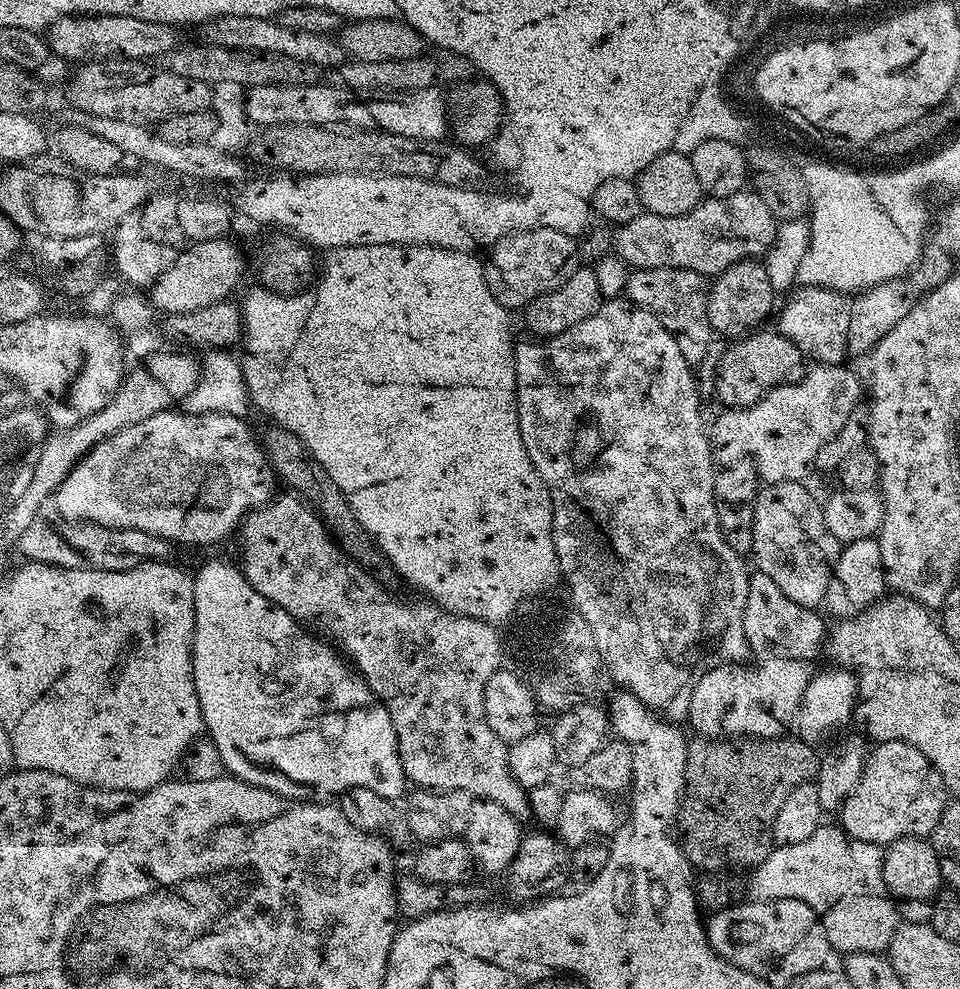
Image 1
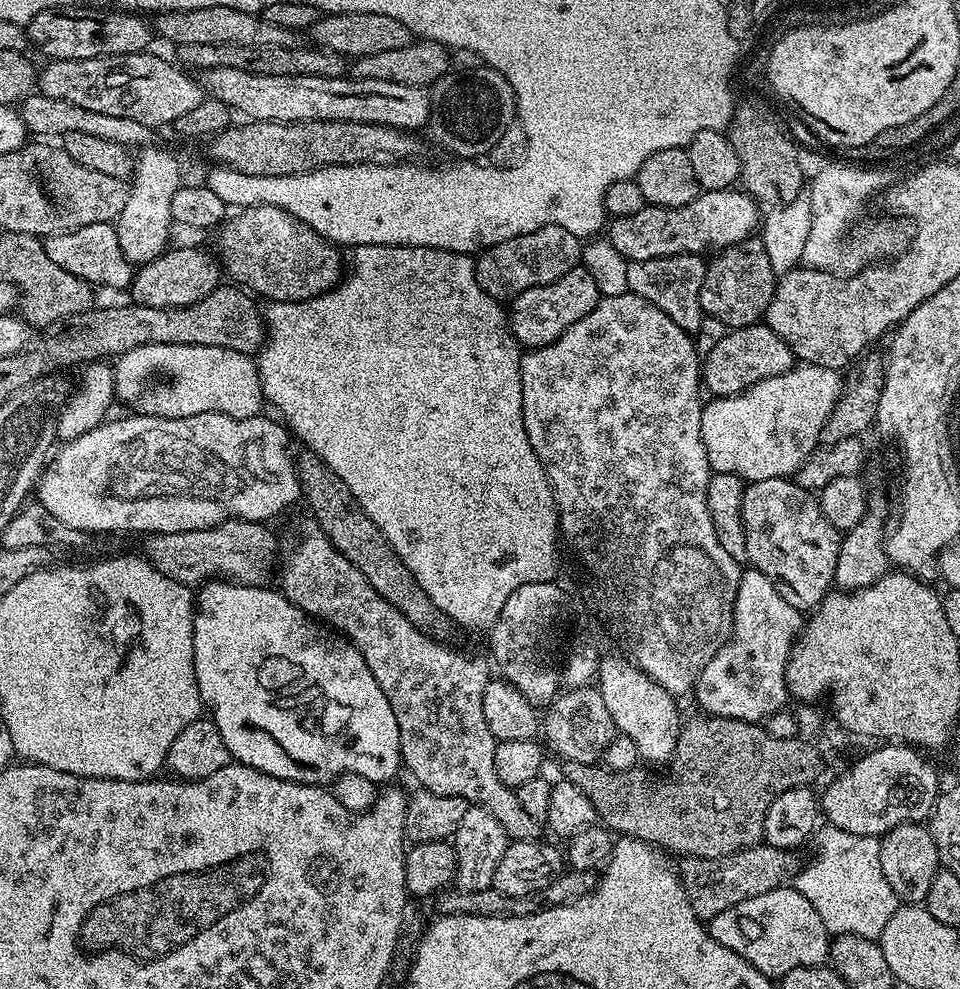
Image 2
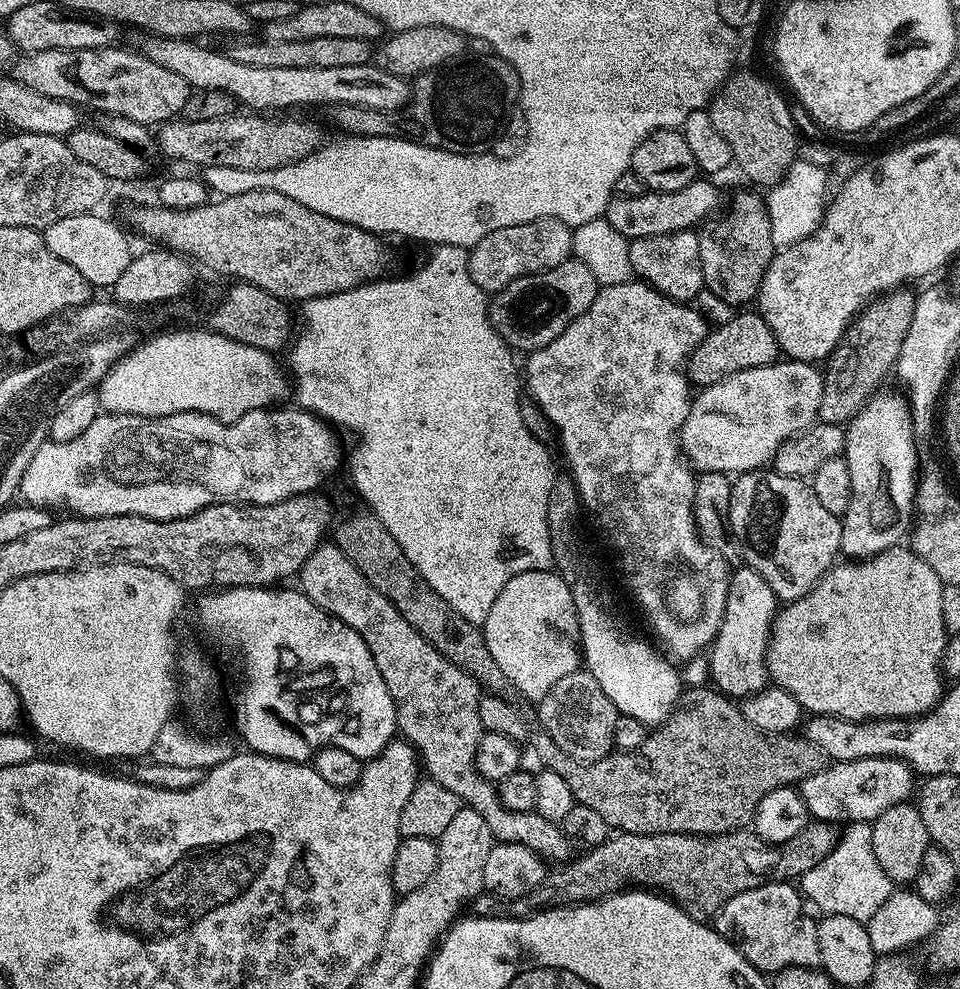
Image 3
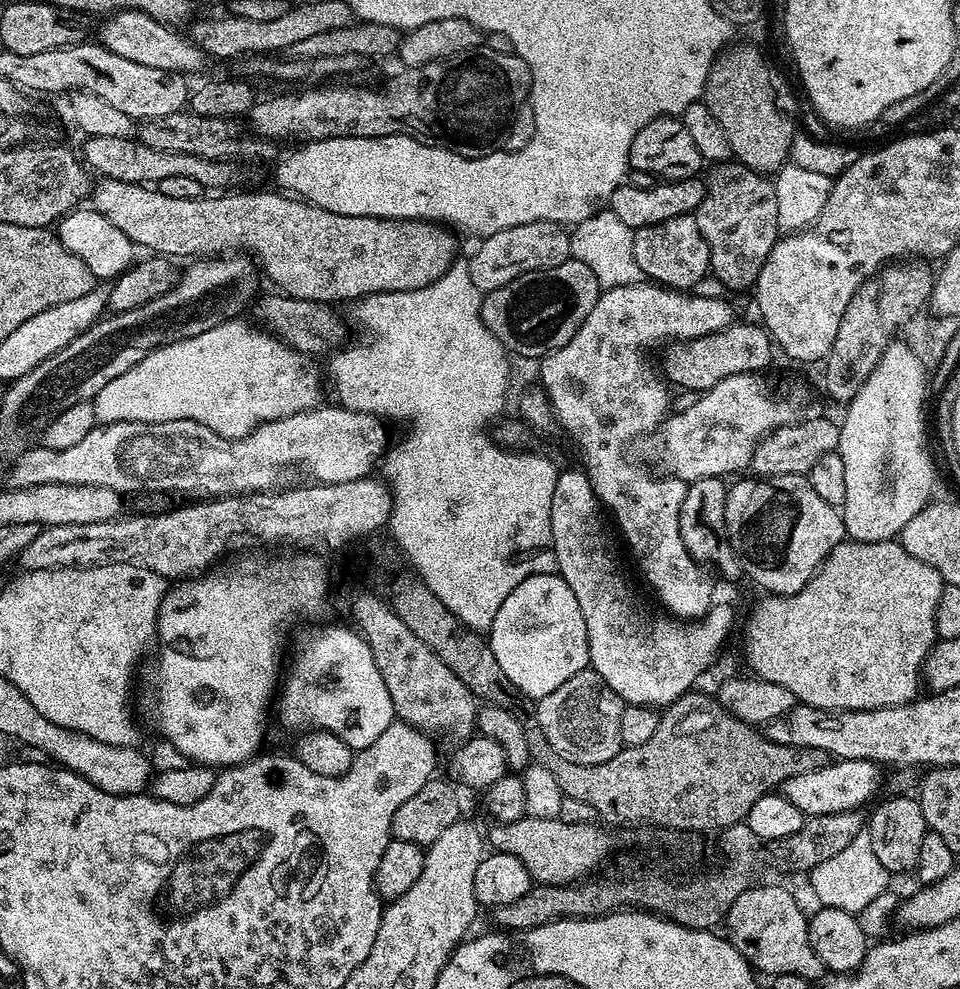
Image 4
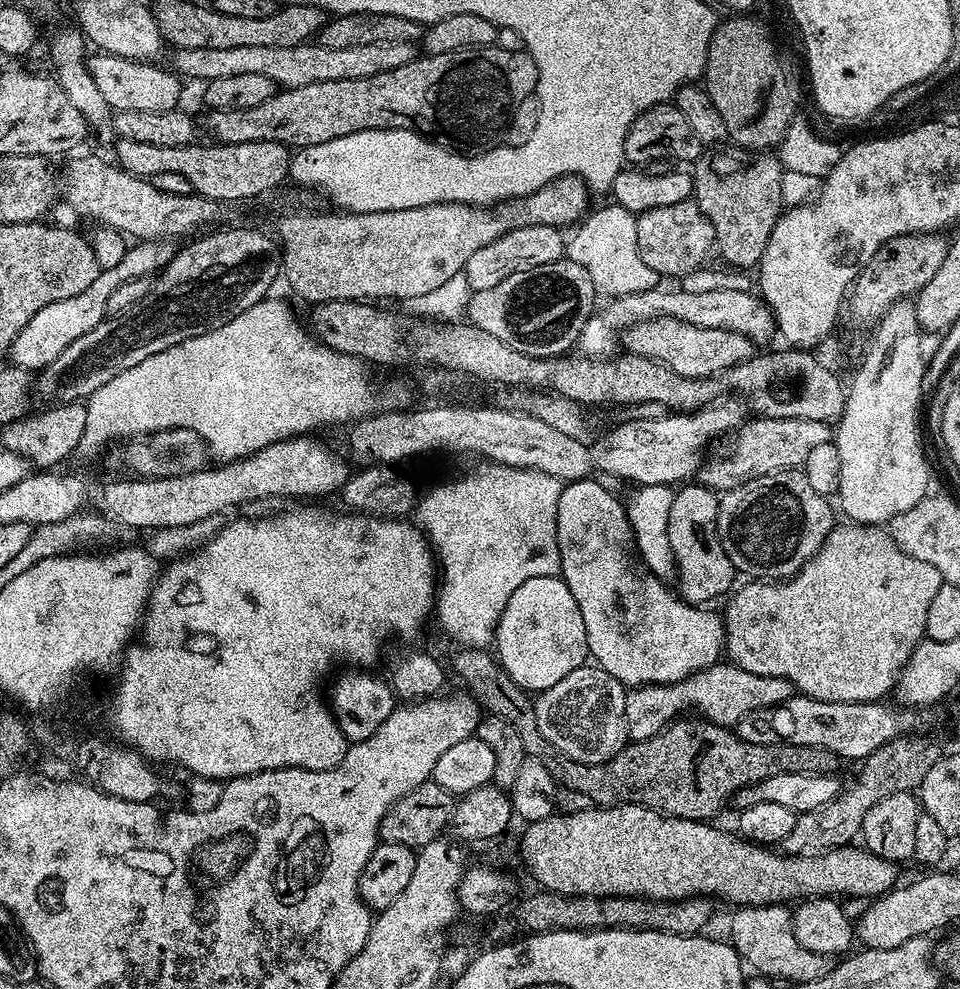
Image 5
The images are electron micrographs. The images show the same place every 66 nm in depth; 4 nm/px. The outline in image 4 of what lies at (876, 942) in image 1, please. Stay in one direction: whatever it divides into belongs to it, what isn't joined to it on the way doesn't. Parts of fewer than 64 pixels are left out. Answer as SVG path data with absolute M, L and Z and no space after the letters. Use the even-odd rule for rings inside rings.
M867 829L859 832L853 842L845 850L836 854L834 858L819 863L808 874L812 890L821 907L846 910L857 915L866 908L874 898L889 889L890 874L878 862L871 845L870 834Z

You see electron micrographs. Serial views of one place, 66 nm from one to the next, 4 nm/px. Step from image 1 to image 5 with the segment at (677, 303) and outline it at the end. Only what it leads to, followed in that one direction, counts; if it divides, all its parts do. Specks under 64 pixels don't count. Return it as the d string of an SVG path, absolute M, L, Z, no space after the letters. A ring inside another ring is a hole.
M695 199L674 202L674 206L658 206L636 216L636 246L642 261L661 278L688 276L708 255L713 255L716 235L714 226L702 214Z

